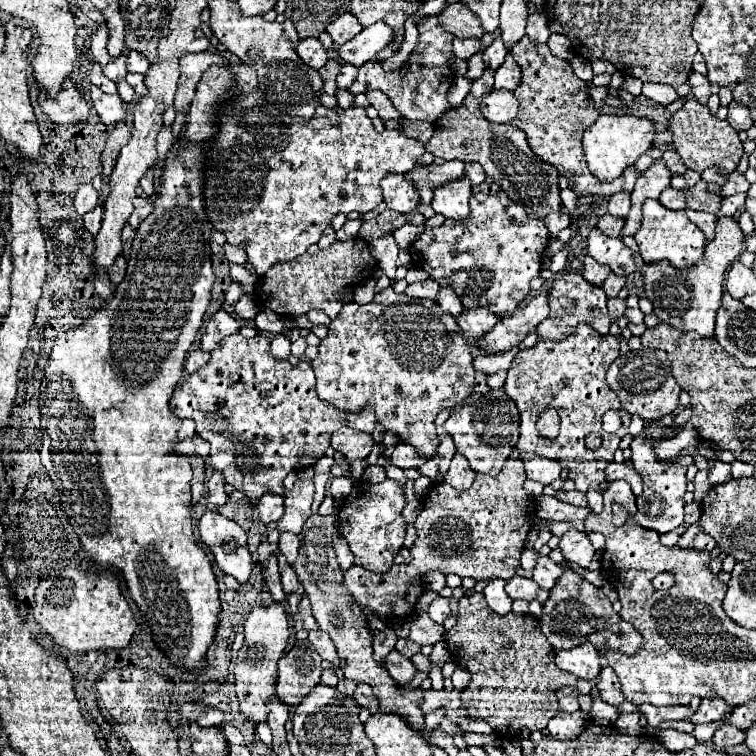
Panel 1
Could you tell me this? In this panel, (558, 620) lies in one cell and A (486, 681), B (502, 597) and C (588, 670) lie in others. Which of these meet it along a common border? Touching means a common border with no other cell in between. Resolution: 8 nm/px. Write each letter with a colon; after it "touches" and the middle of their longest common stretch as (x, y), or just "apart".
A: touches (545, 635)
B: apart
C: touches (581, 643)

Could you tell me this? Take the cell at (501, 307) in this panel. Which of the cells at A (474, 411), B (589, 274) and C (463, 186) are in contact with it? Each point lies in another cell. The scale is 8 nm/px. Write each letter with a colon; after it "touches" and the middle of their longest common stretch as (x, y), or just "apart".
A: apart
B: apart
C: touches (468, 211)

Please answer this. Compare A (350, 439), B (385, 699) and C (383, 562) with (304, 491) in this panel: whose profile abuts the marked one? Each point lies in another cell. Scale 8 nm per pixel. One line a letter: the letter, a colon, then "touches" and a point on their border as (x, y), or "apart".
A: apart
B: touches (304, 524)
C: apart

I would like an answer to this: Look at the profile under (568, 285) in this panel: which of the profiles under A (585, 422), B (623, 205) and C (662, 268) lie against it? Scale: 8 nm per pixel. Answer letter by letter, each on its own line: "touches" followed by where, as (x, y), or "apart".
A: touches (573, 330)
B: apart
C: apart

